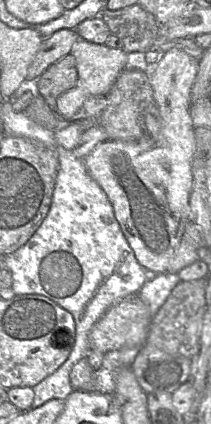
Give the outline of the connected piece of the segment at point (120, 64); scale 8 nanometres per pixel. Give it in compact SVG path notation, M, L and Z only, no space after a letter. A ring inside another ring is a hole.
M79 38L74 43L70 54L75 58L78 80L73 88L61 94L57 99L58 115L63 118L76 113L87 98L98 95L106 96L119 74L124 70L128 53L122 49L110 48L105 44L92 43Z

